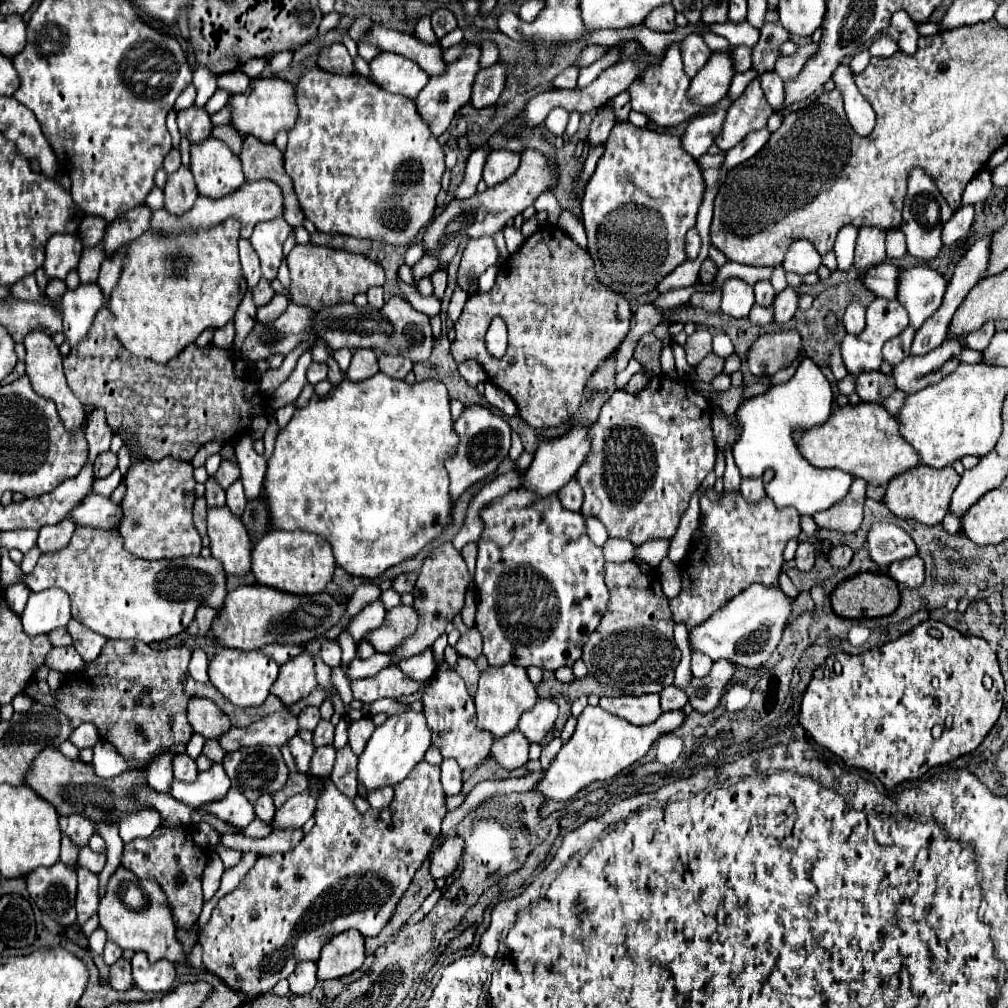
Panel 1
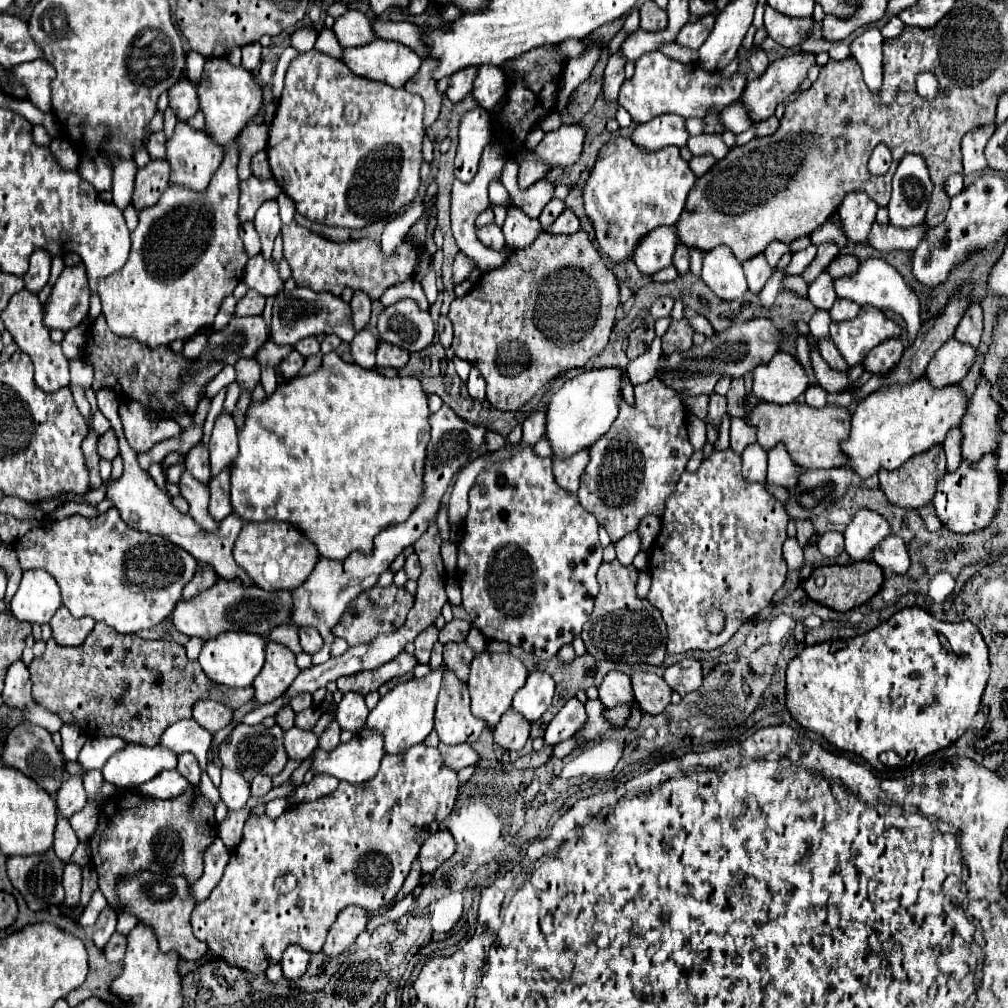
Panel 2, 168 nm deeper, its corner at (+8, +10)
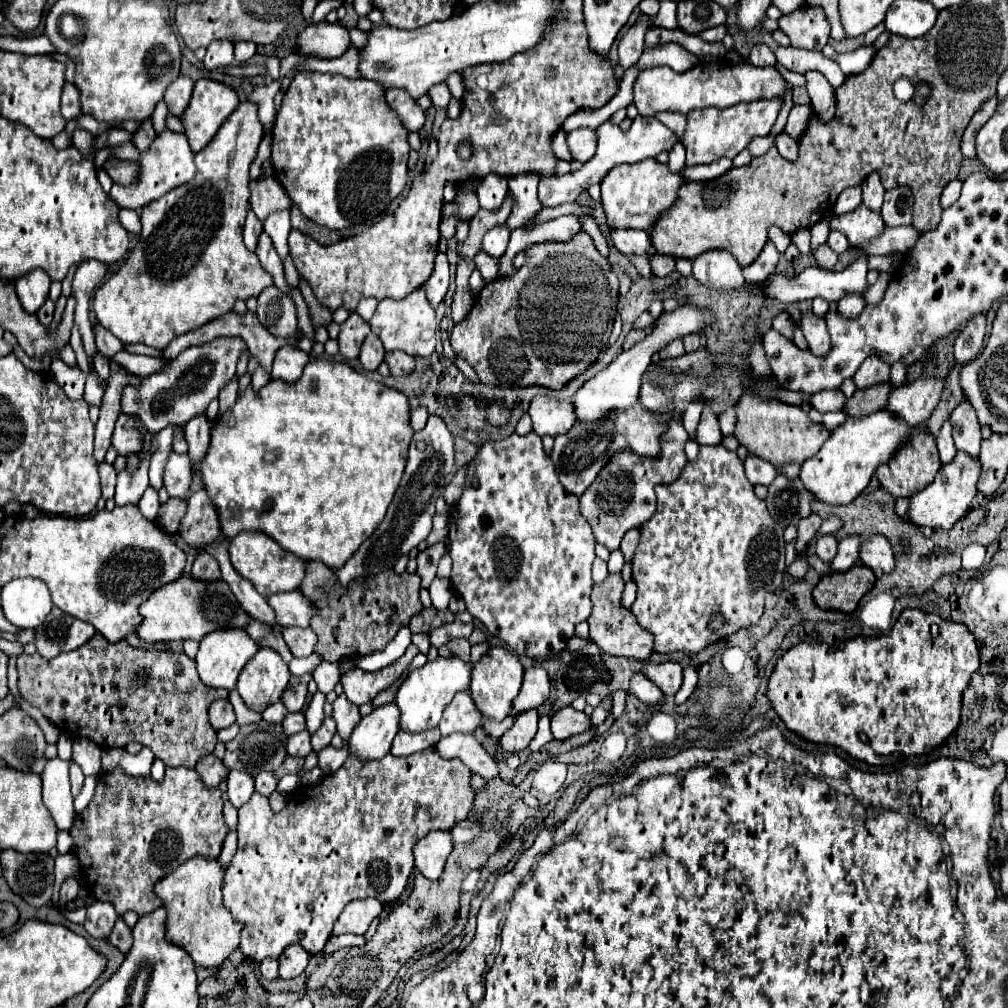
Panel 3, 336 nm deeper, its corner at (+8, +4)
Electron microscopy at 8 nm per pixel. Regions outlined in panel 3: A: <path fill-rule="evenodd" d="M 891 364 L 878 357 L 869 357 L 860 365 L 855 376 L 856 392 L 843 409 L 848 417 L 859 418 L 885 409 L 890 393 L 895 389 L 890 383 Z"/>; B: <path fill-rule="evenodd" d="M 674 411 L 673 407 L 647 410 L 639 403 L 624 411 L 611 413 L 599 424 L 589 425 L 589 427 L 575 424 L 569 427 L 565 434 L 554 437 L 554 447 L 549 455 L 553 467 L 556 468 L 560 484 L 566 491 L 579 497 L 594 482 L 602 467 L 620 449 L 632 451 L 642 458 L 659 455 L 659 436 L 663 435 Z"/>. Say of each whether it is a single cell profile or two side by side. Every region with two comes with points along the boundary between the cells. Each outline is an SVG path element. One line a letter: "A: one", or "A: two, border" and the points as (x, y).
A: two, border (888, 379), (872, 385), (857, 389)
B: one

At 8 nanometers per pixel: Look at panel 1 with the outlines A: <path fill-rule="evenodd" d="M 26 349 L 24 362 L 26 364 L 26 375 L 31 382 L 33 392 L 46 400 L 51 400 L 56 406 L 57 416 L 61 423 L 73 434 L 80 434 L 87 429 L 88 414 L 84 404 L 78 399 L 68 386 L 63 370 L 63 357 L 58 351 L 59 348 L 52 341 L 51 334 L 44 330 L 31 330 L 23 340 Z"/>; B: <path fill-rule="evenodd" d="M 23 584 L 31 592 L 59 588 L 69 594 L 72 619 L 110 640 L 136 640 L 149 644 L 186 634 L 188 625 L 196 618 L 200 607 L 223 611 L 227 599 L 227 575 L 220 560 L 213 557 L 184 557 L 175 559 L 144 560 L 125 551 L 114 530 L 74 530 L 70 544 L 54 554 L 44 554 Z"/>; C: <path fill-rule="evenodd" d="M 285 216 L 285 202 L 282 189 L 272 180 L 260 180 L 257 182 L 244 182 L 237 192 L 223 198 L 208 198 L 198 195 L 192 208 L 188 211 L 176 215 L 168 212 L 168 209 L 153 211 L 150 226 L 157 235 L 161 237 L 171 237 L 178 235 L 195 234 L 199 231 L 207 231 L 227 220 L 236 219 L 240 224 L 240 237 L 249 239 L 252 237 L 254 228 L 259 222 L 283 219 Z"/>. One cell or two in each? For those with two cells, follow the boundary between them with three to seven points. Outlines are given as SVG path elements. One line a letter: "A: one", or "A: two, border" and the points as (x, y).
A: one
B: one
C: one

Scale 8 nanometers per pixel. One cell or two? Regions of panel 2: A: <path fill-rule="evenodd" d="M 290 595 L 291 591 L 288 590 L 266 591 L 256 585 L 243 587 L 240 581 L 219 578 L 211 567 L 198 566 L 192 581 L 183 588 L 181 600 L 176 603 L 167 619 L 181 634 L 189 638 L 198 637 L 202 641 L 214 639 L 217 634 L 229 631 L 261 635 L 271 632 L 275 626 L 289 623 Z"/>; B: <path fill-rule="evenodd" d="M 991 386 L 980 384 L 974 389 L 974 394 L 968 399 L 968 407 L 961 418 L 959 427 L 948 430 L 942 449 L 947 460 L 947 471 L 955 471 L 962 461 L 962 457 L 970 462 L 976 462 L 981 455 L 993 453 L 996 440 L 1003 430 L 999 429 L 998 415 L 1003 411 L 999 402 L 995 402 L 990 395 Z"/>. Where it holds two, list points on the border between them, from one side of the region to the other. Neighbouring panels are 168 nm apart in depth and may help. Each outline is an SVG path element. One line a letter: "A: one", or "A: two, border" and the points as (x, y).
A: two, border (219, 579), (192, 597), (181, 599)
B: two, border (959, 427), (960, 442), (962, 456)

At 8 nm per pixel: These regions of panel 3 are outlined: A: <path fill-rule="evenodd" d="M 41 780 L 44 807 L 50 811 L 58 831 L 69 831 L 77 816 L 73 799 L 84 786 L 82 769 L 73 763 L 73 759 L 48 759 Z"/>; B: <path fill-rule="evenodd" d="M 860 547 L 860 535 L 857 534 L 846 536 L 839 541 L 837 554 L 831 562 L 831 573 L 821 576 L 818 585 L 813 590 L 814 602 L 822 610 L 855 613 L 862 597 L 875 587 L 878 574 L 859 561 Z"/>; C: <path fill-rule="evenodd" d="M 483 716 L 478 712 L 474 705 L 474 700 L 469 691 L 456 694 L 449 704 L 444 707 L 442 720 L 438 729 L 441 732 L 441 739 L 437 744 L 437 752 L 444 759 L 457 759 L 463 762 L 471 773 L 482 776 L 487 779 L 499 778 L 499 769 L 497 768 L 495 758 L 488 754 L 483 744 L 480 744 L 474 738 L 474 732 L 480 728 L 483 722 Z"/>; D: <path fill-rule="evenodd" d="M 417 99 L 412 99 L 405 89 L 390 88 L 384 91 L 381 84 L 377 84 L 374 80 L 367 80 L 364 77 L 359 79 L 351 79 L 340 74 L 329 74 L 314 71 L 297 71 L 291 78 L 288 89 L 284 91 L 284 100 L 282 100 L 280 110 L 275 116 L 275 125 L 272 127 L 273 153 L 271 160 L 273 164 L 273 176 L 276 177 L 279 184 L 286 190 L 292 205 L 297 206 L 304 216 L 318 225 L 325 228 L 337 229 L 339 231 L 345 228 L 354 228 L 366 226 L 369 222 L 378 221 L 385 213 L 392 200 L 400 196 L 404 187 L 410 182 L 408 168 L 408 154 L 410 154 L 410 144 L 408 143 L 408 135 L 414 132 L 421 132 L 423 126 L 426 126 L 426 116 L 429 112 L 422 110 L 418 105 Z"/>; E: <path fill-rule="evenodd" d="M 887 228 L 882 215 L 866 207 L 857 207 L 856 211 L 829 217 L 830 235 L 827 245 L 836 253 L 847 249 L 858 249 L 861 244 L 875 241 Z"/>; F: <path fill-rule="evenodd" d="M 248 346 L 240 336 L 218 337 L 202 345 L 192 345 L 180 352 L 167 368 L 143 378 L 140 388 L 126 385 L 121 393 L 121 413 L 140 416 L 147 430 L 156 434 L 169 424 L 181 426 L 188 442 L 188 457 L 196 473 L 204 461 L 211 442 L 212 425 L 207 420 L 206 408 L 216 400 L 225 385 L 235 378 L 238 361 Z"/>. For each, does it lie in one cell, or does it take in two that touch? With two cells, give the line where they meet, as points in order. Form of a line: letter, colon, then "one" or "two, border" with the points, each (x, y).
A: two, border (73, 763), (70, 766), (69, 772), (70, 793), (73, 798)
B: two, border (859, 562), (856, 562), (845, 571), (832, 571)
C: two, border (473, 735), (471, 733), (453, 732), (441, 737)
D: two, border (385, 91), (384, 100), (410, 133)
E: two, border (830, 231), (839, 231), (851, 247)
F: two, border (204, 413), (201, 412), (182, 426)

